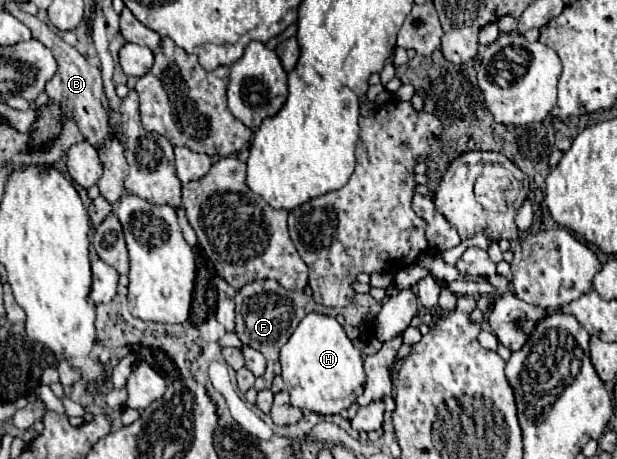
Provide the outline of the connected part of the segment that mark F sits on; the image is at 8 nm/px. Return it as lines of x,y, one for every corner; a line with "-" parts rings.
257,280
257,282
251,282
247,286
243,286
237,296
235,296
235,302
237,302
237,308
235,308
235,334
239,336
239,340
243,344
249,344
251,348
259,350
265,358
267,358
267,368
265,368
265,374
259,376
253,384
253,388
249,388
245,392
245,398
247,402
255,404
255,396
259,390
263,388
271,388
271,380
273,376
281,374
281,366
279,366
279,348
281,344
285,344
289,340
289,334
293,334
297,322
301,316
305,316
307,312
321,312
321,314
327,314
327,308
313,302
313,298
305,296
305,294
289,294
285,298
285,288
281,288
277,282
273,280

